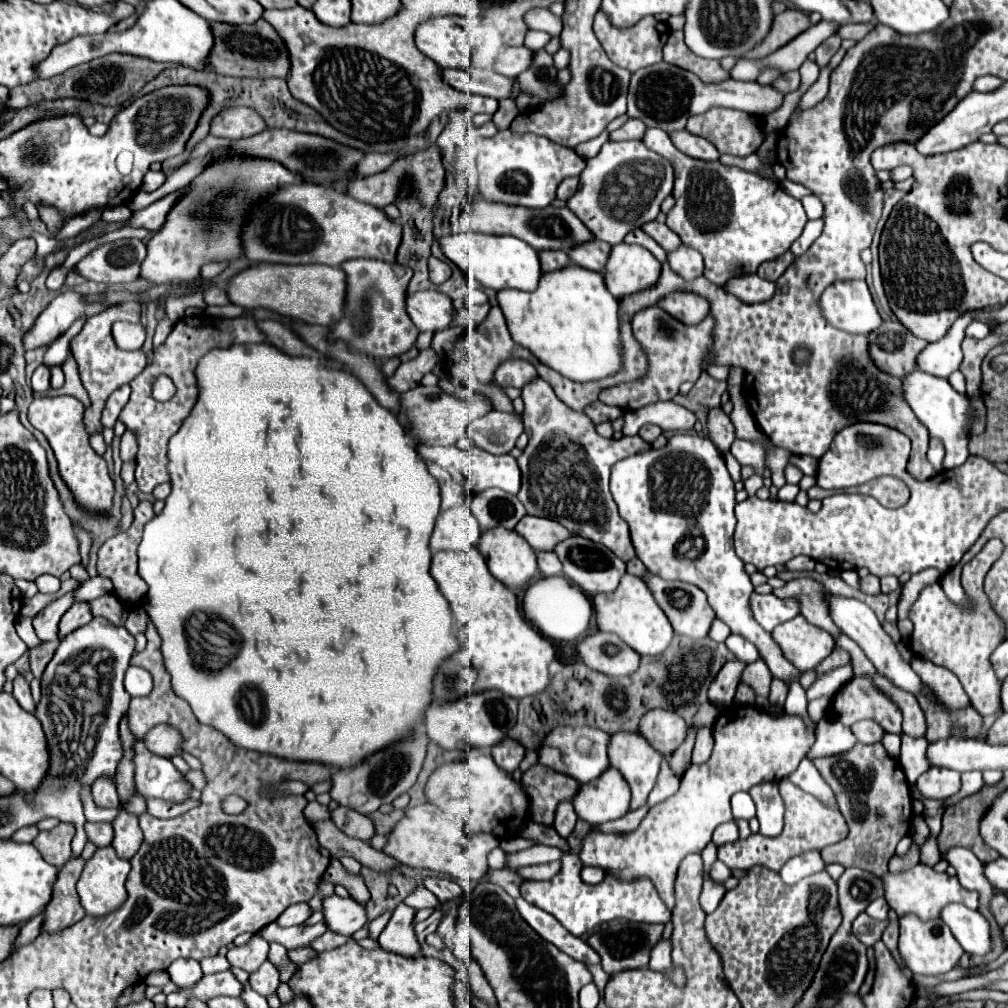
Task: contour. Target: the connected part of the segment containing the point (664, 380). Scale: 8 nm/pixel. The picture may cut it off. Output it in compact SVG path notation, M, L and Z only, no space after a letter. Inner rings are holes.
M658 305L640 309L632 317L632 331L634 331L636 341L642 345L642 349L648 355L650 369L648 369L646 377L640 381L604 389L600 393L600 401L606 405L616 405L624 411L630 411L630 409L640 409L648 403L674 399L674 395L678 395L680 385L684 381L696 381L700 377L702 359L714 343L714 325L716 325L716 321L714 321L712 313L708 313L708 317L704 321L700 321L698 325L684 325L682 321L674 319L670 313L666 313Z

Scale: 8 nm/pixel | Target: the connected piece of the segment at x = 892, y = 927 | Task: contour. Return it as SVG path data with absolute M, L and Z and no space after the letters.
M890 921L890 923L888 923L888 927L886 927L884 933L882 933L882 941L886 943L886 947L890 949L890 953L894 955L894 959L896 959L898 963L904 963L904 961L900 959L900 955L898 955L898 949L896 949L896 943L898 943L898 921Z

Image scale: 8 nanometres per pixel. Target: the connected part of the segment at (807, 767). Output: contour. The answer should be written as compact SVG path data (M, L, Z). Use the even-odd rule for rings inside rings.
M804 757L804 759L800 761L798 769L796 769L792 775L788 775L788 779L790 779L792 783L796 783L800 789L804 789L804 791L816 795L818 799L826 801L828 805L836 807L836 801L834 801L834 797L830 795L832 789L822 781L818 769L814 767L814 763L812 763L808 757Z

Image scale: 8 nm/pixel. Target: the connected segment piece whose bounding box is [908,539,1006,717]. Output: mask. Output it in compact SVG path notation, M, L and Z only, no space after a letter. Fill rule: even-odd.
M990 539L982 547L982 551L962 569L962 586L965 592L976 601L976 609L972 613L966 613L958 609L954 603L950 603L946 595L942 593L940 583L924 587L908 611L908 617L914 623L914 631L910 637L912 651L922 659L932 661L934 665L950 669L960 679L966 695L970 697L972 707L984 717L994 715L1002 709L1002 703L1000 703L1002 681L996 677L992 669L990 655L1006 639L1006 631L1004 631L1002 617L994 613L992 603L984 593L986 573L990 571L992 563L1002 555L1002 549L1004 545L1000 539Z

